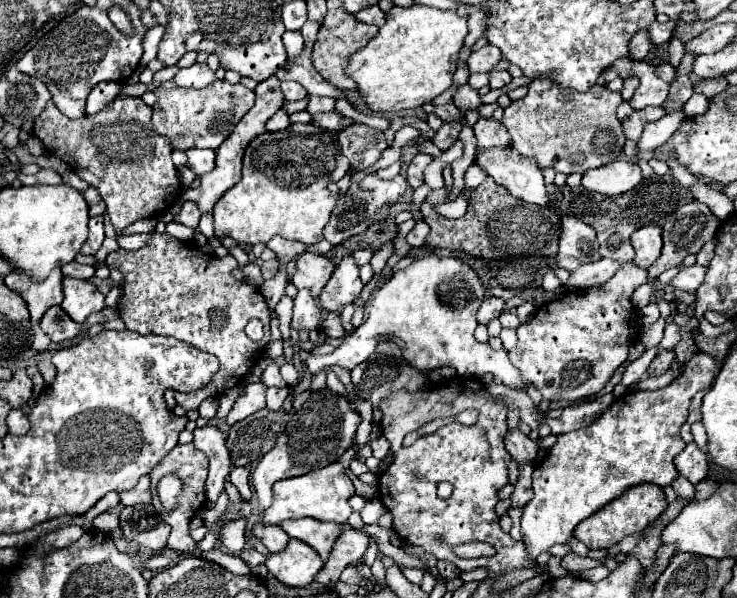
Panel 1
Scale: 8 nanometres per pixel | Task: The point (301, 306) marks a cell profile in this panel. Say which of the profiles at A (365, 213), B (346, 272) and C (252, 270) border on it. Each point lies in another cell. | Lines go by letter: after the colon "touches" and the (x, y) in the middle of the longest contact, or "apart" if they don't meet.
A: apart
B: touches (320, 305)
C: apart

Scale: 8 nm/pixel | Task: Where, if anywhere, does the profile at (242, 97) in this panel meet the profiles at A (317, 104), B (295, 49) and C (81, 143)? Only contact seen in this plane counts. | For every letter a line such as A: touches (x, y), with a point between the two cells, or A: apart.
A: apart
B: apart
C: touches (157, 132)

